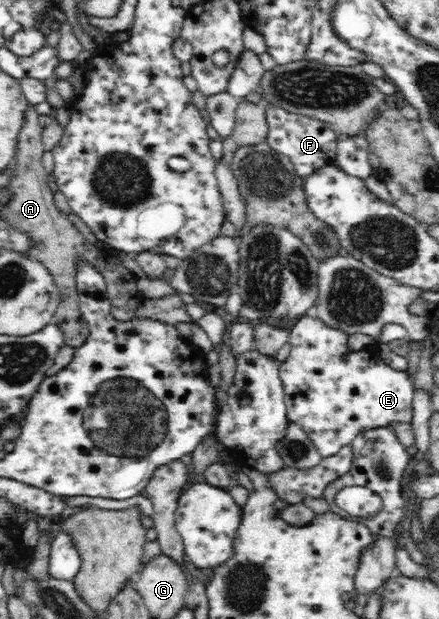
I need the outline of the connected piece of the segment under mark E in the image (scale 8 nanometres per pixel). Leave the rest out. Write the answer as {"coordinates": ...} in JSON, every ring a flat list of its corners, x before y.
{"coordinates":[[309,314,299,318,289,332,291,352,280,362,279,377,285,392,287,417,306,432,310,441,324,459,350,445,359,435,370,429,382,429,394,423,411,423,414,383,408,372,394,370,378,354,362,351,349,352,348,335,342,330,329,328,322,320]]}

